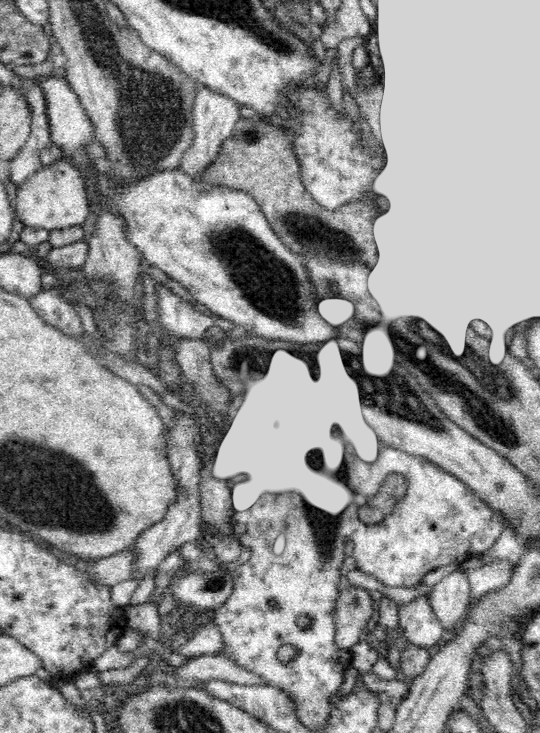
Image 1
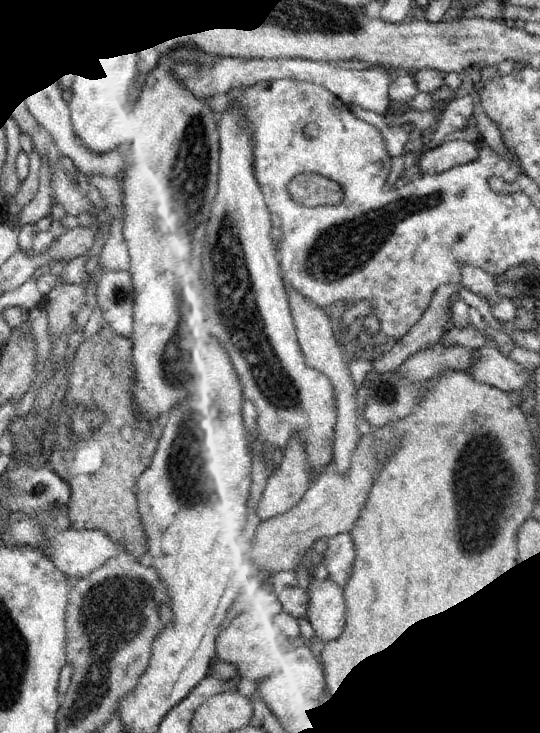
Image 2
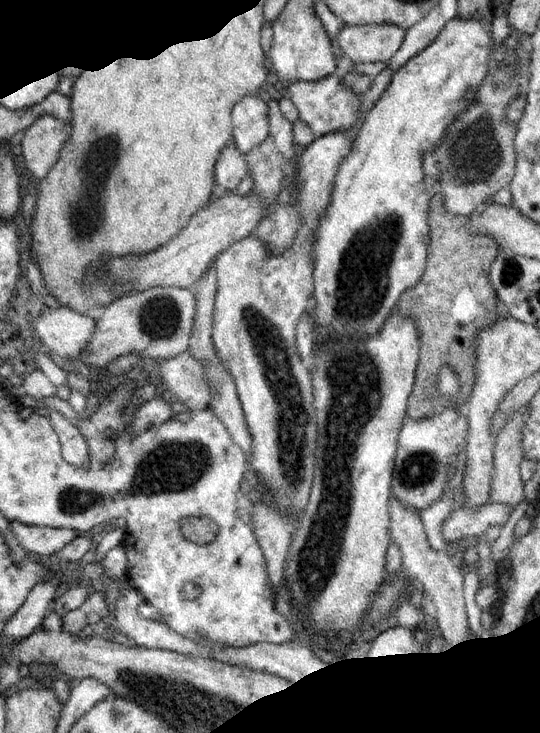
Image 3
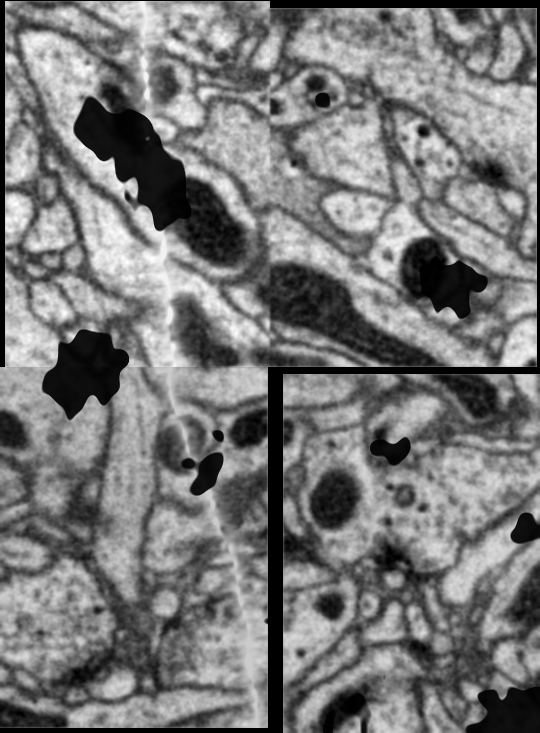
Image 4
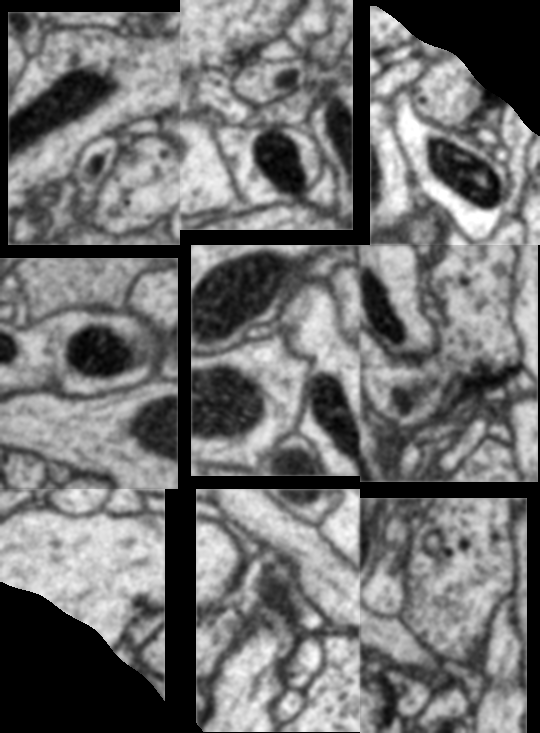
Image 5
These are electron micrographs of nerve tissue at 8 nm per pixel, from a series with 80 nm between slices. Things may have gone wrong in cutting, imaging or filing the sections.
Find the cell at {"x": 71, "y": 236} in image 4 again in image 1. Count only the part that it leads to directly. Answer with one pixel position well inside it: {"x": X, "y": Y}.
{"x": 55, "y": 198}

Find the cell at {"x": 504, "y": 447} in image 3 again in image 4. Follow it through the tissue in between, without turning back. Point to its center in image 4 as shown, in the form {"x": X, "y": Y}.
{"x": 478, "y": 200}

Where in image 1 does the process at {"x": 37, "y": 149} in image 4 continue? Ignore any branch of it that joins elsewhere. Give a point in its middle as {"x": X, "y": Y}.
{"x": 14, "y": 116}

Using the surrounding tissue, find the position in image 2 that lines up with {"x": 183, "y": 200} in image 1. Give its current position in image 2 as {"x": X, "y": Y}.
{"x": 179, "y": 535}

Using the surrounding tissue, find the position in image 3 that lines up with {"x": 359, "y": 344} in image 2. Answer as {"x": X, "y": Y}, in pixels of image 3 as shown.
{"x": 178, "y": 368}

